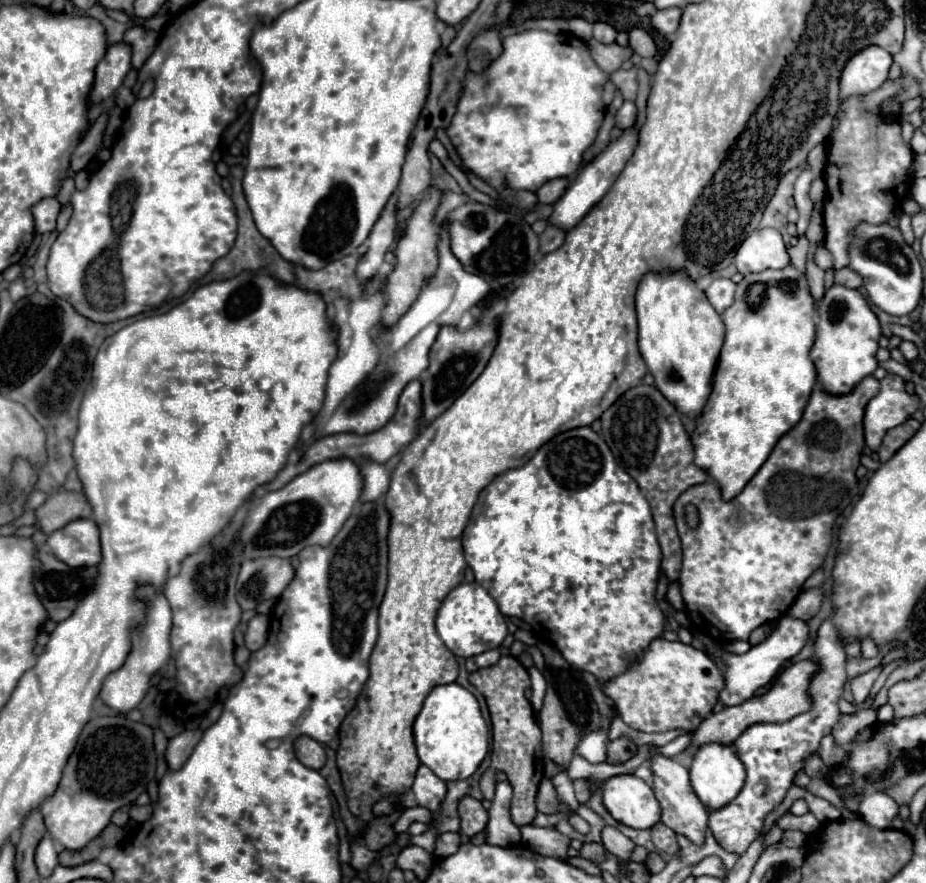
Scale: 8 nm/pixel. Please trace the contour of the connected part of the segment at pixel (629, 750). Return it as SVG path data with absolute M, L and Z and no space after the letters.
M619 736L617 740L611 740L607 746L607 762L609 764L623 764L629 758L637 754L639 746L629 736Z

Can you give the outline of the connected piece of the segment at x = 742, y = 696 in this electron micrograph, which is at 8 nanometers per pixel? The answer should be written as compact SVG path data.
M783 616L779 620L779 626L777 630L761 644L753 646L749 652L745 654L733 654L733 652L727 652L725 648L717 646L709 636L699 636L699 640L703 642L705 646L705 652L707 656L717 664L717 668L721 670L723 674L723 680L725 680L725 686L723 690L719 692L719 702L723 706L737 706L745 700L749 700L753 696L755 690L759 690L761 686L769 684L779 672L781 672L781 664L785 660L791 660L803 646L805 646L805 640L807 640L807 634L809 634L809 628L803 620L797 620L797 618L791 618L791 616Z

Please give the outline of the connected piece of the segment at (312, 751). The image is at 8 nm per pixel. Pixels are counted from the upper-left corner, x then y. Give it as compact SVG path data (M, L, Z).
M301 736L295 740L295 754L301 764L311 766L313 770L319 770L325 764L325 748L309 736Z

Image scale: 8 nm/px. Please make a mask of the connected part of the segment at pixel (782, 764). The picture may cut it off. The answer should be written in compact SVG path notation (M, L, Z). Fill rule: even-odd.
M825 620L817 630L811 660L819 664L819 670L811 676L809 682L811 710L795 716L785 724L753 724L733 742L733 750L747 770L747 780L735 800L731 800L725 808L709 814L709 828L713 830L715 840L727 852L743 854L749 848L749 844L759 836L765 816L785 798L795 774L803 768L805 758L819 748L821 738L833 730L835 722L841 716L837 700L843 696L843 686L847 682L847 656L845 648L839 642L839 632L835 630L831 620Z

